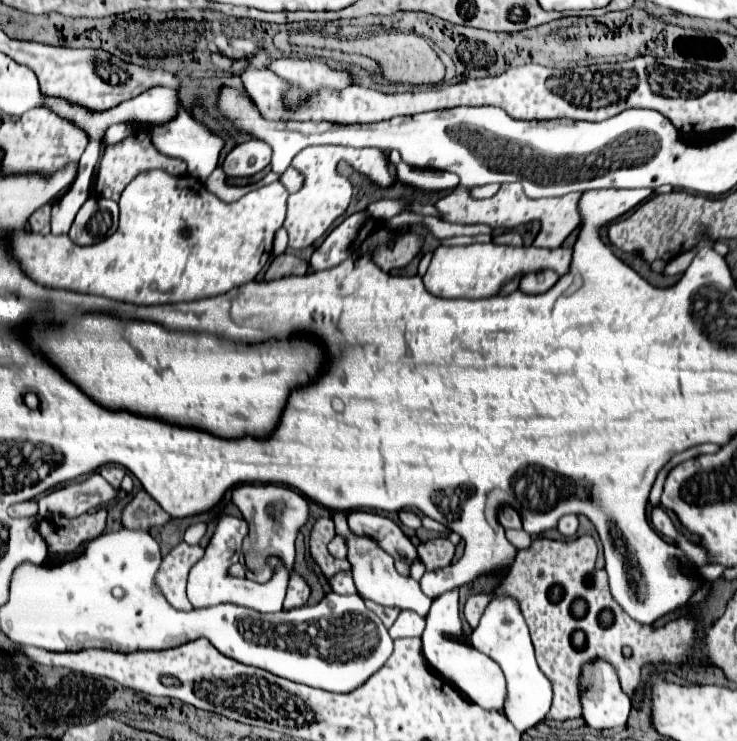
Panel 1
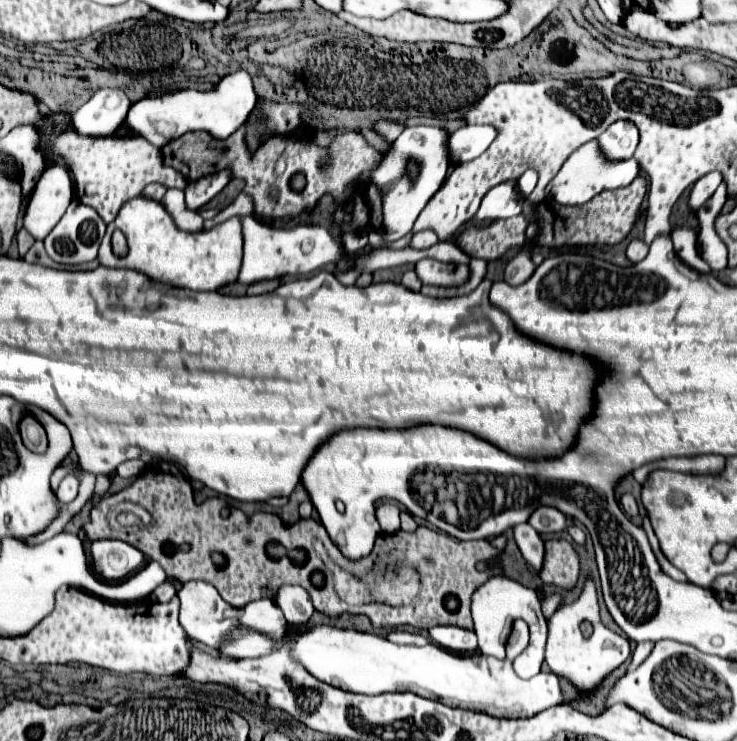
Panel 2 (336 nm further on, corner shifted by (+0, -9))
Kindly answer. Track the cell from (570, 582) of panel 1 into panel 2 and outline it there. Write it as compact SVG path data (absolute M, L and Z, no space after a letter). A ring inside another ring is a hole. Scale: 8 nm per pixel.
M549 539L545 543L545 563L541 569L545 585L553 583L561 589L571 589L579 579L579 557L569 541Z

